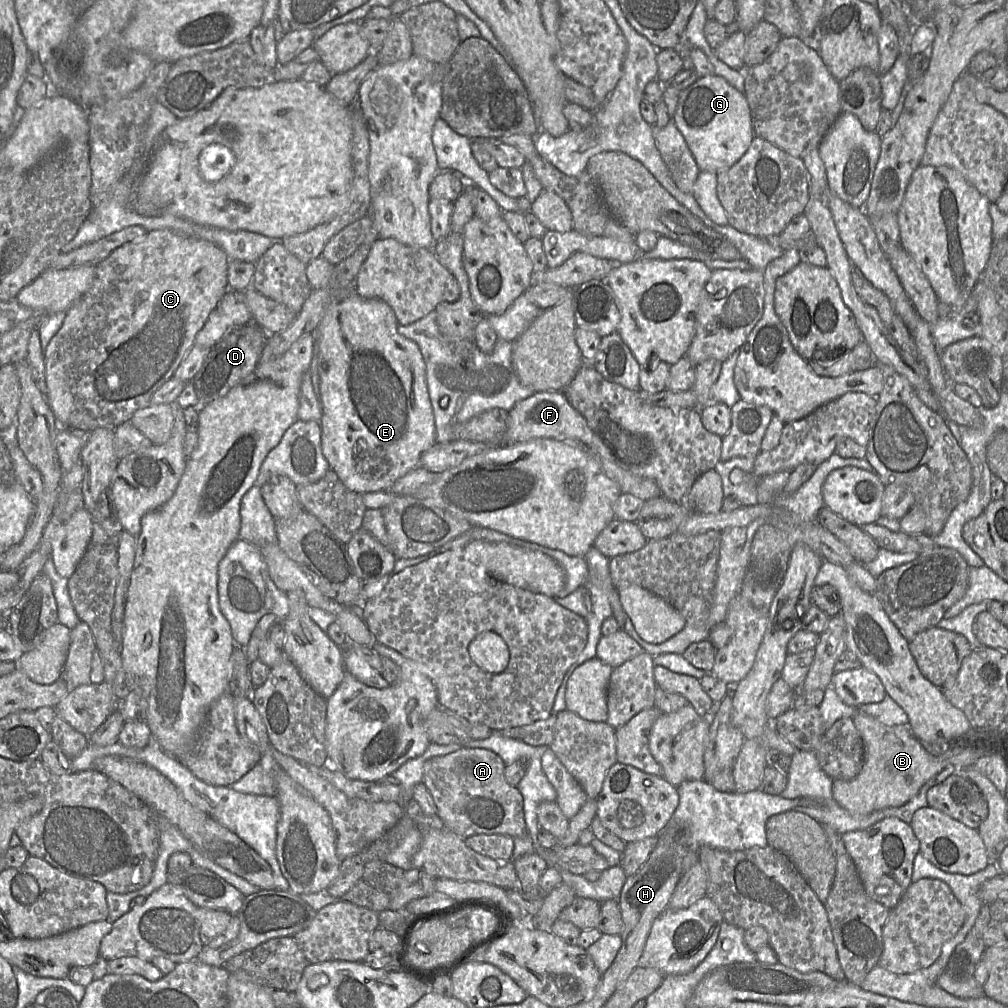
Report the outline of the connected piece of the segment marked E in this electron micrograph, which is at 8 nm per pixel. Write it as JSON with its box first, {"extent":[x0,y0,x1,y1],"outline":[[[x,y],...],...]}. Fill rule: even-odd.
{"extent":[314,284,436,494],"outline":[[[354,284],[352,292],[343,292],[332,297],[314,332],[318,344],[320,402],[322,405],[322,418],[320,420],[322,453],[328,461],[330,469],[337,474],[342,483],[349,490],[360,494],[389,491],[395,481],[419,466],[423,453],[436,443],[435,421],[428,394],[423,356],[419,346],[414,341],[398,332],[398,326],[395,313],[386,302],[381,299],[361,297],[355,291]]]}

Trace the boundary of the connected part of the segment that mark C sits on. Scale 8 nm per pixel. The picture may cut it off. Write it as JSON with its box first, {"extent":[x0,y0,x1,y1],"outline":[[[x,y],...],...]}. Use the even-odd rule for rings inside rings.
{"extent":[44,229,228,432],"outline":[[[164,229],[150,231],[141,239],[120,246],[95,265],[95,276],[90,288],[66,311],[61,328],[51,339],[44,352],[48,390],[46,398],[59,426],[79,432],[90,432],[97,428],[115,429],[124,422],[130,422],[137,410],[150,405],[153,393],[166,381],[174,377],[177,368],[195,345],[198,332],[228,291],[228,262],[225,252],[216,244]]]}

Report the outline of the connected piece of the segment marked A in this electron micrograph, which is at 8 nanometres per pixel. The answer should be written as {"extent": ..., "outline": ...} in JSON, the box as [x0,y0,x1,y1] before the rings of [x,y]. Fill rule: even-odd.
{"extent":[423,748,527,838],"outline":[[[461,748],[426,761],[423,782],[437,807],[436,815],[462,838],[479,834],[527,836],[523,796],[506,781],[505,768],[499,755],[483,748]]]}

